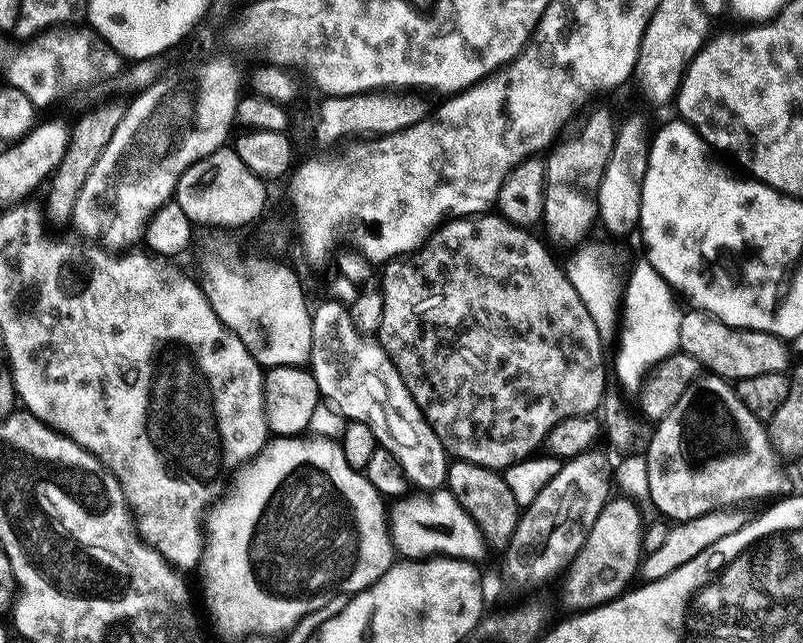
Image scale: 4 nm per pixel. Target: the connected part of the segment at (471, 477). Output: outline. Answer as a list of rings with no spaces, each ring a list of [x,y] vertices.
[[[453,459],[448,465],[446,488],[454,494],[454,498],[458,498],[458,506],[462,506],[466,514],[470,514],[470,518],[484,535],[485,541],[493,549],[507,549],[520,521],[522,506],[514,502],[514,494],[511,493],[510,486],[506,486],[503,475],[494,468]]]

